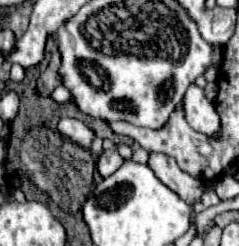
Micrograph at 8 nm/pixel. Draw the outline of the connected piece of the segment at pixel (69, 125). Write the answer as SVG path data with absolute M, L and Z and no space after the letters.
M60 119L58 131L60 131L64 137L72 139L74 143L78 143L78 145L82 145L82 147L86 147L86 149L90 149L90 145L92 145L92 141L94 141L94 137L96 137L94 131L92 131L88 125L84 125L82 121L78 121L78 119Z

